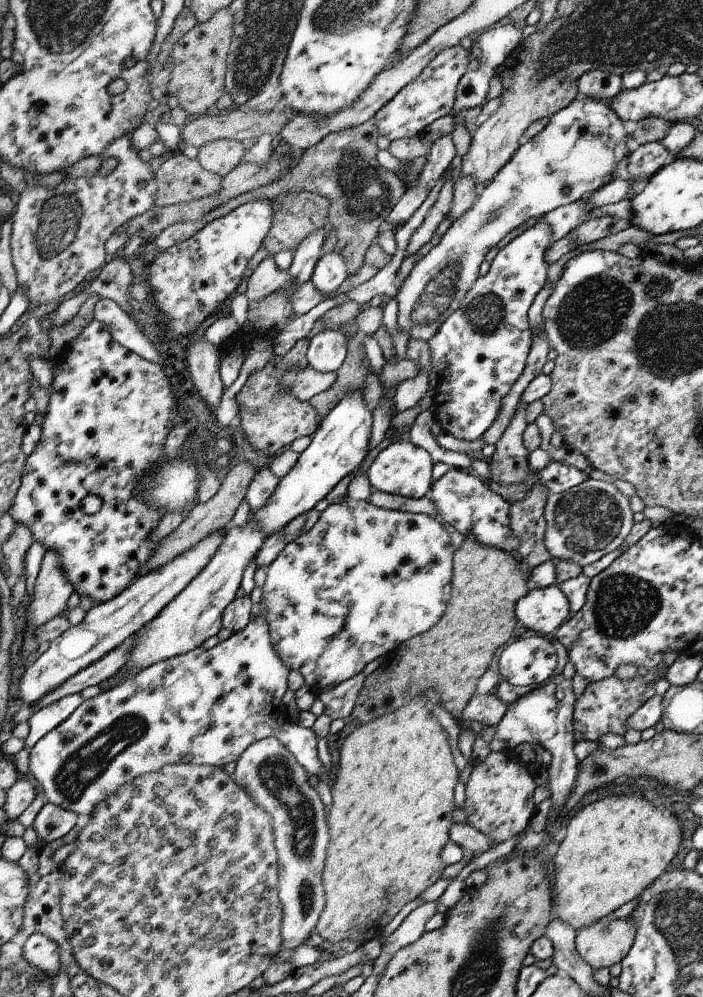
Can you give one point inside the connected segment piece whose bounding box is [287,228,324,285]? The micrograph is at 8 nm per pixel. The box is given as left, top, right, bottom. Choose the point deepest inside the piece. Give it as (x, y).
(305, 257)

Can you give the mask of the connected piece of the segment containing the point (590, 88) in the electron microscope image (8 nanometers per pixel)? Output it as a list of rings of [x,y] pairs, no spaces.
[[[600,69],[588,71],[577,80],[577,87],[584,96],[606,102],[614,98],[624,88],[624,77]]]

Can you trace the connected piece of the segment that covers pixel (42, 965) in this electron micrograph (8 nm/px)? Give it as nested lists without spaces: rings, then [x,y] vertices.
[[[42,933],[31,934],[22,944],[26,962],[48,977],[57,978],[61,967],[61,955],[58,944]]]

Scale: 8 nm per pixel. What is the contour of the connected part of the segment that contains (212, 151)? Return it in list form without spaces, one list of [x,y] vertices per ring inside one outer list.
[[[218,139],[199,148],[197,159],[207,171],[225,177],[247,157],[245,146],[234,139]]]

